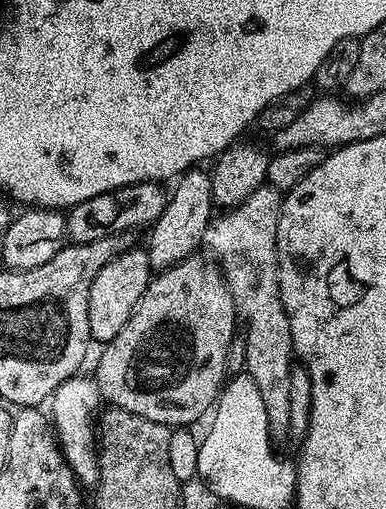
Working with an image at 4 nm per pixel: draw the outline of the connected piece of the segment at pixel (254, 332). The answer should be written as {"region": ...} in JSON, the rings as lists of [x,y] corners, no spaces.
{"region":[[[264,184],[257,191],[249,195],[236,209],[228,209],[227,229],[223,225],[209,222],[205,227],[203,245],[206,252],[217,262],[223,270],[223,277],[227,280],[229,291],[235,300],[235,312],[247,324],[245,336],[247,338],[247,363],[245,373],[257,383],[258,390],[265,401],[265,410],[272,434],[279,435],[291,425],[291,361],[293,365],[293,350],[291,348],[291,332],[289,319],[283,310],[281,295],[279,294],[279,253],[275,249],[277,243],[277,223],[279,222],[279,207],[281,193],[278,189]]]}

